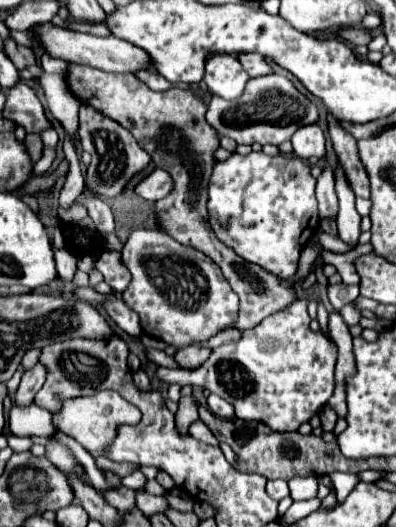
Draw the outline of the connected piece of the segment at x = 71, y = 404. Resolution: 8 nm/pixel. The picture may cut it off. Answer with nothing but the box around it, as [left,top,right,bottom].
[53,391,139,459]

